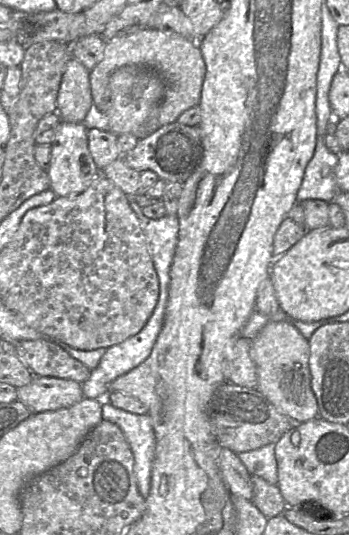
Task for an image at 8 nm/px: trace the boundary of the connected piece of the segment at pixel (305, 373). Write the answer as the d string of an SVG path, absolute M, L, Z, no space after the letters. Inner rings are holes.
M268 322L253 339L250 356L256 366L258 390L276 410L294 423L319 416L319 407L311 388L308 340L290 323Z

